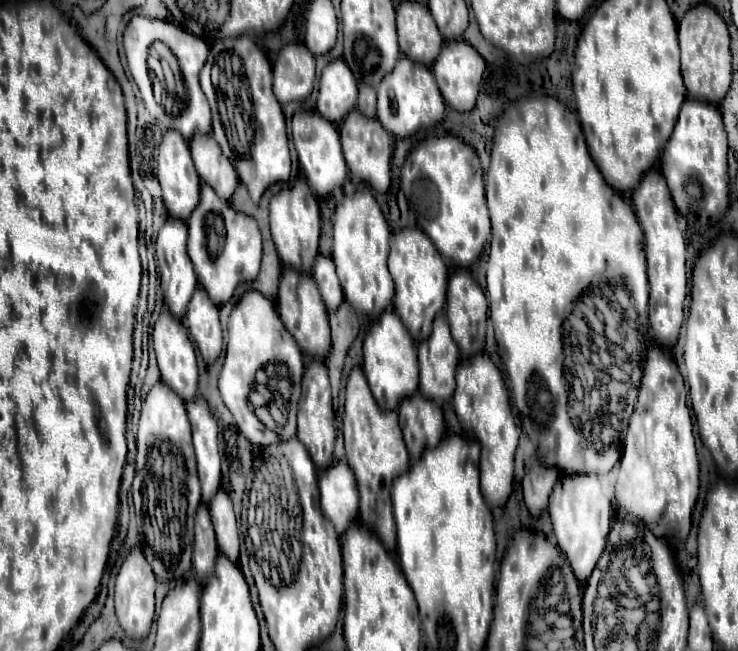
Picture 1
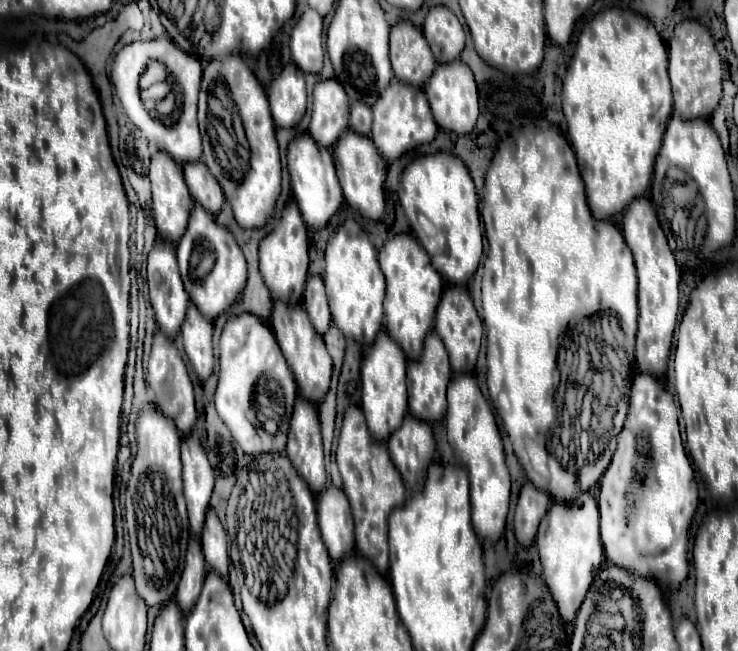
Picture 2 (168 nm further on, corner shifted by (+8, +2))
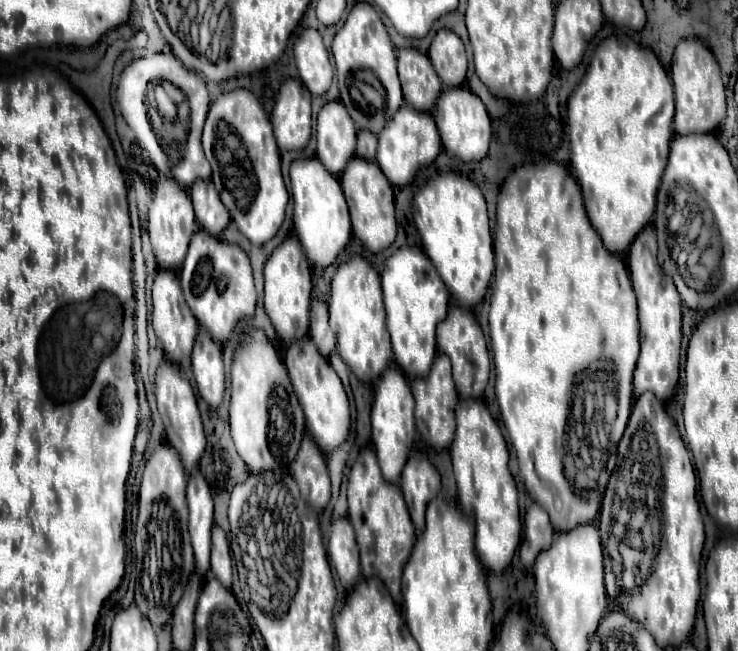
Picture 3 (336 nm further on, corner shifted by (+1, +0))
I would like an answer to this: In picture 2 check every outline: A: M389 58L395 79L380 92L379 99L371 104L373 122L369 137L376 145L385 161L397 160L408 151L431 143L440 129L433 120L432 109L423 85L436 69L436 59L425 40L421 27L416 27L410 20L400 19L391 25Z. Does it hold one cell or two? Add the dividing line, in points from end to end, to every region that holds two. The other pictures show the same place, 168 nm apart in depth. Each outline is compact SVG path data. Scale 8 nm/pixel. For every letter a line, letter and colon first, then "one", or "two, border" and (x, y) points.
A: two, border (395, 79), (410, 83), (413, 86), (422, 87)

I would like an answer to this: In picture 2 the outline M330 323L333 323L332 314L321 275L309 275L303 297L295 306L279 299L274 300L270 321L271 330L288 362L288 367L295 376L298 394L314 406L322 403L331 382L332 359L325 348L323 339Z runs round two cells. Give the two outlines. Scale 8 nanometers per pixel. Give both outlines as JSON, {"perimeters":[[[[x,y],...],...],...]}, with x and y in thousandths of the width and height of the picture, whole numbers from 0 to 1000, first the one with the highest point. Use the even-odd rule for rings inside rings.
{"perimeters":[[[[420,421],[413,435],[413,445],[407,465],[417,478],[419,490],[428,510],[439,515],[447,496],[451,496],[450,482],[444,469],[442,441],[435,422]]],[[[373,459],[366,502],[390,556],[390,564],[400,578],[404,605],[411,613],[419,614],[419,619],[424,619],[425,624],[436,619],[449,587],[450,551],[440,535],[438,515],[431,513],[425,505],[412,469],[405,464],[397,470]]]]}

